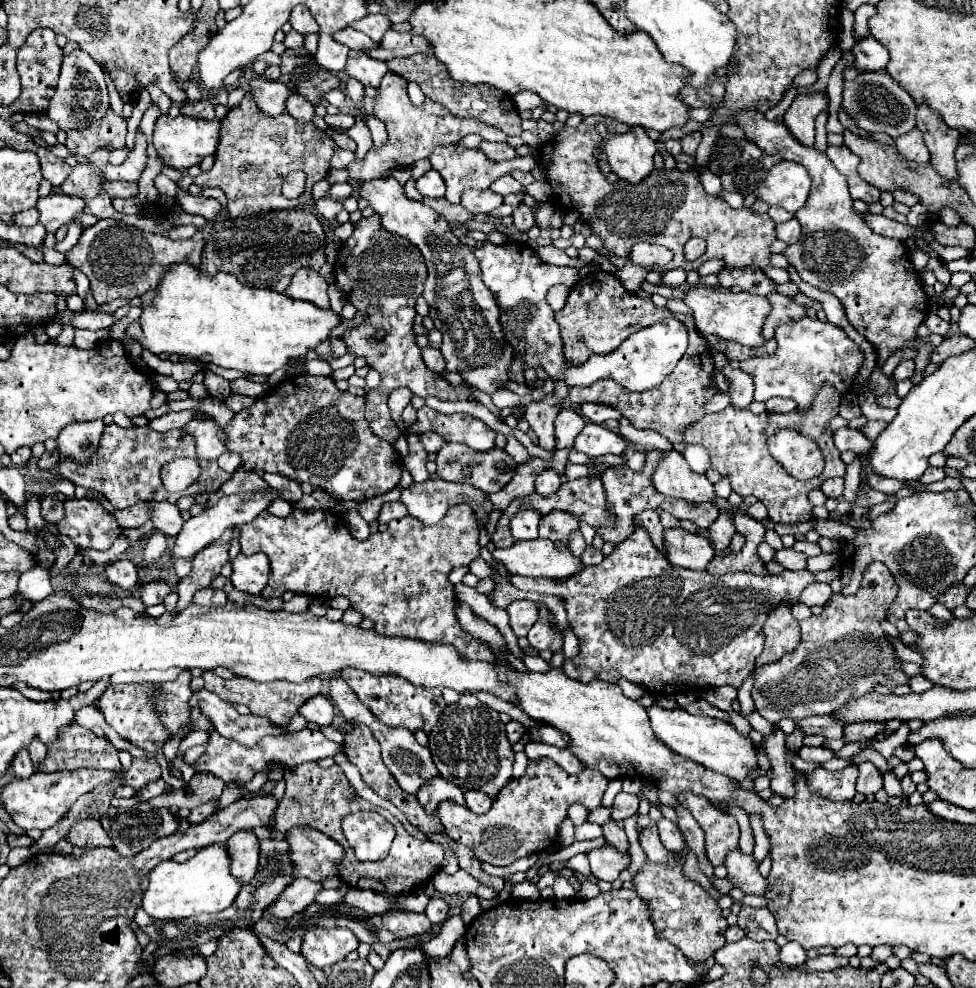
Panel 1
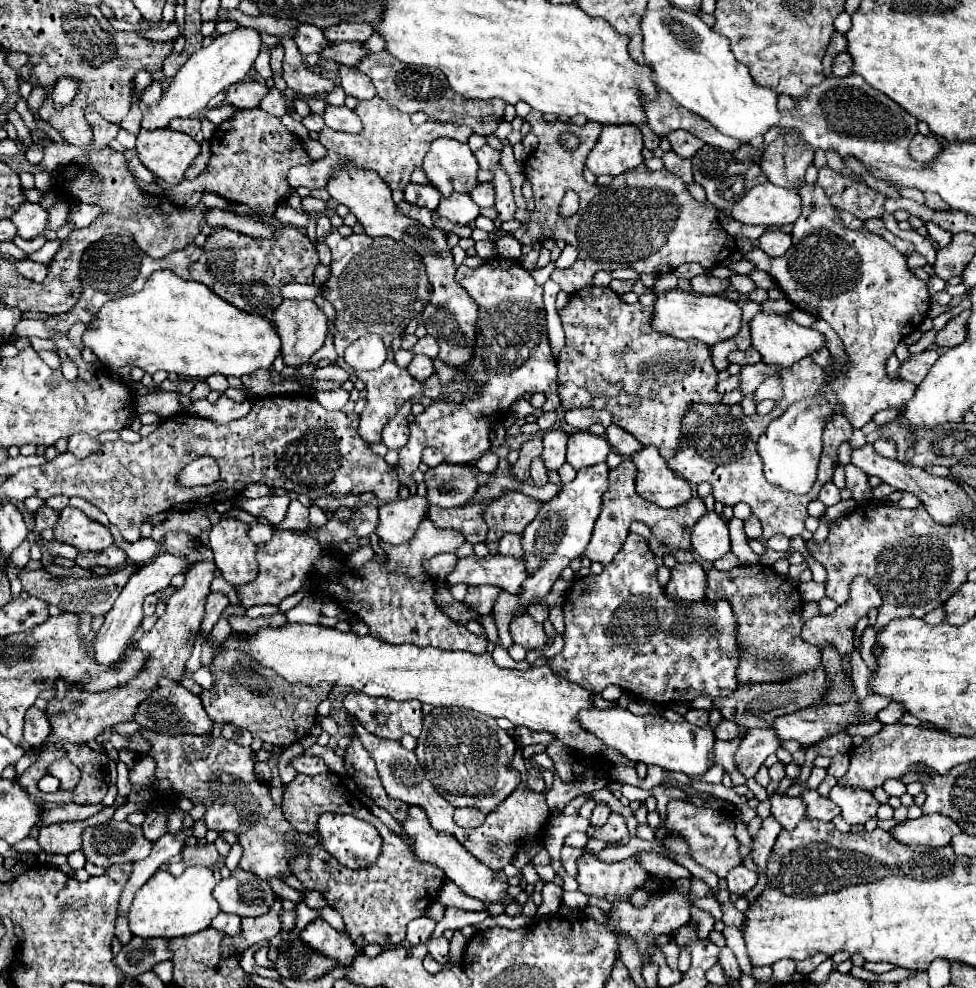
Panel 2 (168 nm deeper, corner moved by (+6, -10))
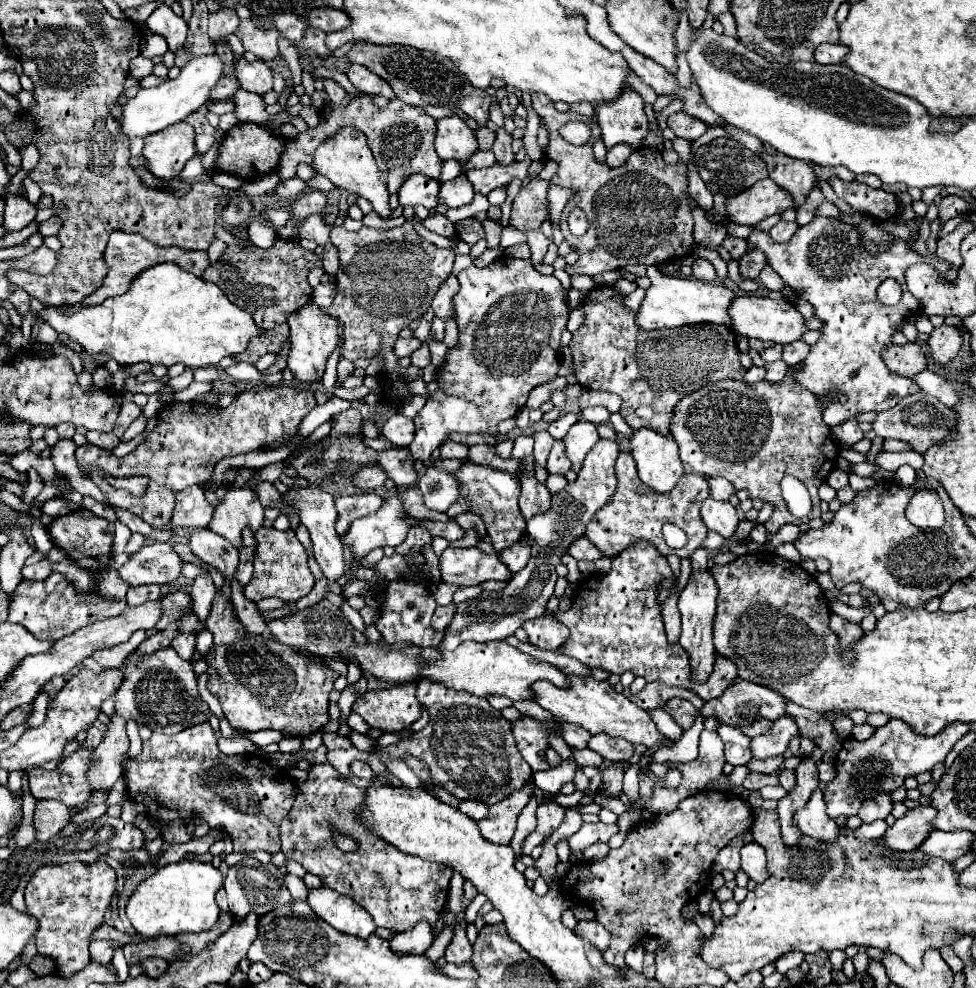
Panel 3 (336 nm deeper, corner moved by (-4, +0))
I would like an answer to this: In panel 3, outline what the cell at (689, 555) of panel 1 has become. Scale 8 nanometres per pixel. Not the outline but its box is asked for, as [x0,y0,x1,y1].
[678,571,718,683]

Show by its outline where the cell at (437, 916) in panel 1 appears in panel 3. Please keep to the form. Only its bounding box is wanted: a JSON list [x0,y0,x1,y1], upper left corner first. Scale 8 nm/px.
[388,921,434,955]

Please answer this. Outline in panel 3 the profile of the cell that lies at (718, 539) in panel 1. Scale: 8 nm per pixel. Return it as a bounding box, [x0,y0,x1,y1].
[700,497,740,539]

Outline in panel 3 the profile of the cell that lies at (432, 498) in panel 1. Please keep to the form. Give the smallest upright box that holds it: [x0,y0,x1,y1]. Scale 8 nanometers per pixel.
[340,497,410,561]

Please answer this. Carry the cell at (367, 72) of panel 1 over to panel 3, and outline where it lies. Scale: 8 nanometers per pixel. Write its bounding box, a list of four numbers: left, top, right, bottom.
[346,65,396,99]

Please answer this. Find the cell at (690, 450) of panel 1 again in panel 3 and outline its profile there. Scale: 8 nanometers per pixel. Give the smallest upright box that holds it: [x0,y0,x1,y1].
[708,477,736,499]

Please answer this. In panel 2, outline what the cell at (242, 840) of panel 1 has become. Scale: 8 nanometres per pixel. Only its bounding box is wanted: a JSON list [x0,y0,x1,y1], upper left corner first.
[214,867,274,917]

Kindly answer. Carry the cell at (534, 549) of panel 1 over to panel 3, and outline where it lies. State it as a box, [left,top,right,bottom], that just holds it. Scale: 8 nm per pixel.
[440,547,512,587]

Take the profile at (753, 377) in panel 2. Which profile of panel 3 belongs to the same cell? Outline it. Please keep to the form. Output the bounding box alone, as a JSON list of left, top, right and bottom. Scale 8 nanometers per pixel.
[782,339,810,365]

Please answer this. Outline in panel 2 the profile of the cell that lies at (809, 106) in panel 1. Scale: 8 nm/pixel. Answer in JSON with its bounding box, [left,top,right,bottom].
[762,137,814,189]

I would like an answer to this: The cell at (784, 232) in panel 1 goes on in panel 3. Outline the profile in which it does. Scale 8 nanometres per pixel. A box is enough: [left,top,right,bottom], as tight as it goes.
[770,221,798,243]

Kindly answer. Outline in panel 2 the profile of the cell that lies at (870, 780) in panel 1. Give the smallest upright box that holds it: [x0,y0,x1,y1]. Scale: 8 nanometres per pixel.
[828,785,878,825]

